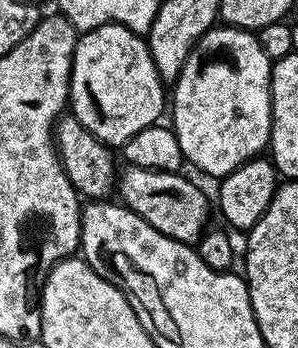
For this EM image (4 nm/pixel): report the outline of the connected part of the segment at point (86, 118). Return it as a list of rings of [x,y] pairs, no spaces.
[[[110,24],[103,25],[97,29],[91,29],[88,33],[83,34],[76,42],[76,50],[72,56],[72,82],[70,83],[70,113],[78,119],[78,123],[82,123],[82,127],[86,127],[86,131],[90,131],[99,140],[109,147],[122,147],[130,139],[130,135],[138,135],[138,131],[142,131],[142,127],[150,127],[157,124],[161,120],[160,112],[166,109],[166,85],[160,80],[158,71],[154,67],[154,59],[148,50],[147,40],[141,34],[131,33],[125,25]]]

